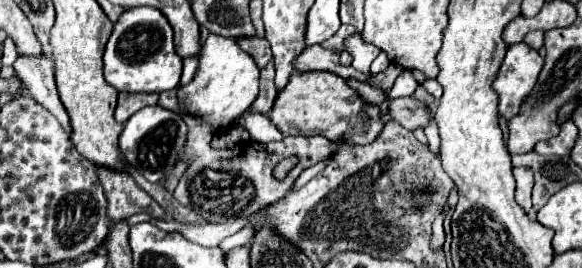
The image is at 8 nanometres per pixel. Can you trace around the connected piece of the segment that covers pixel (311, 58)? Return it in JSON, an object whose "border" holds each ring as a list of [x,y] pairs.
{"border":[[[312,45],[306,47],[306,51],[302,51],[298,55],[298,59],[294,61],[296,71],[304,73],[304,71],[330,71],[342,79],[356,79],[362,83],[370,83],[370,73],[360,73],[354,67],[344,67],[340,65],[340,51],[334,49],[324,49],[320,45]]]}

